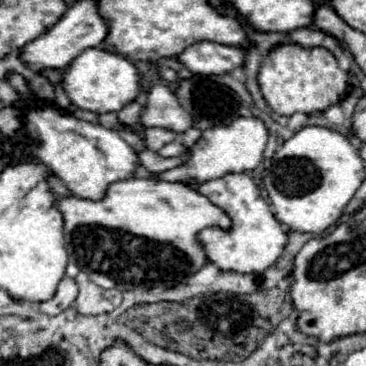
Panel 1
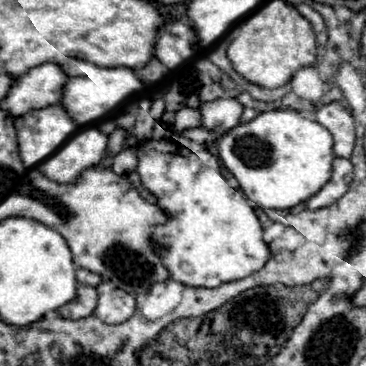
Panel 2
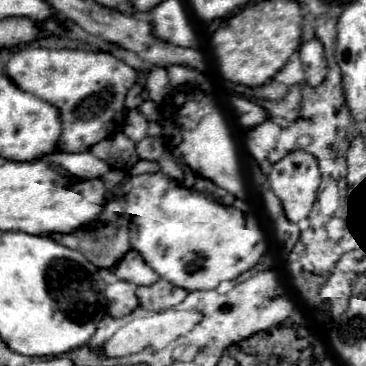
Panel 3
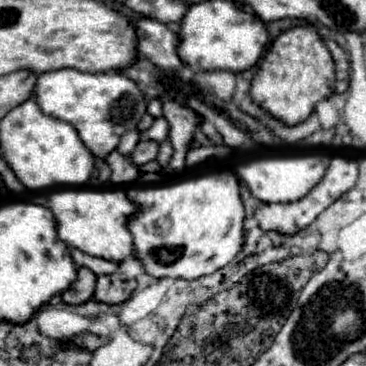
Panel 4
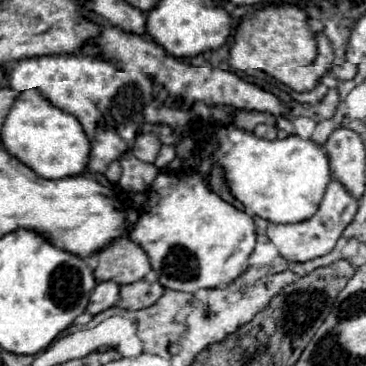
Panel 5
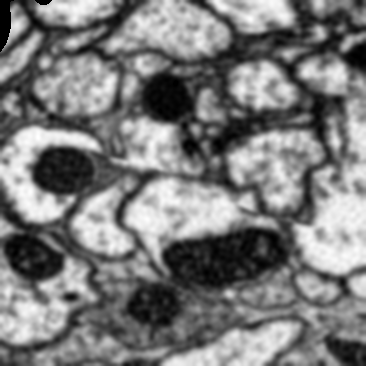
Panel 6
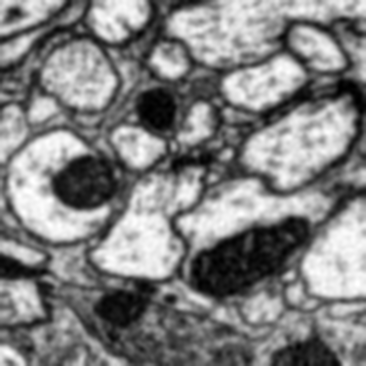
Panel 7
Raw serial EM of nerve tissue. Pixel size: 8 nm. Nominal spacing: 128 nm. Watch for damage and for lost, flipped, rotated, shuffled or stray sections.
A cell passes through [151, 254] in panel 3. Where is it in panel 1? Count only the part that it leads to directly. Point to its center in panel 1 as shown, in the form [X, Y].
[255, 239]

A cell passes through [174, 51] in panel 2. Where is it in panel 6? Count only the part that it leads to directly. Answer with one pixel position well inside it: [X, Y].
[149, 64]

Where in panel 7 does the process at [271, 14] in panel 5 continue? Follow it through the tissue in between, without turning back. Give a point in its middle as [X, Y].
[79, 73]

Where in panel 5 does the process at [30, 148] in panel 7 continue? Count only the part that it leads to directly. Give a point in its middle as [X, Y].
[279, 181]

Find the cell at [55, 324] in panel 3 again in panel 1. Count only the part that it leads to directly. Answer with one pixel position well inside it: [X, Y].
[17, 239]

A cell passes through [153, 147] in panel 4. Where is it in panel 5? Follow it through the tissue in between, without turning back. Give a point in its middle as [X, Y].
[148, 146]

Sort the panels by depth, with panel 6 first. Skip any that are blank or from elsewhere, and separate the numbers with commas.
6, 1, 7, 2, 4, 5, 3

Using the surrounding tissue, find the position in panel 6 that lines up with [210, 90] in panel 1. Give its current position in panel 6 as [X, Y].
[167, 90]

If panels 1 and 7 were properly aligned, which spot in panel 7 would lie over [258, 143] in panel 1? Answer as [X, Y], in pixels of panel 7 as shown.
[121, 146]

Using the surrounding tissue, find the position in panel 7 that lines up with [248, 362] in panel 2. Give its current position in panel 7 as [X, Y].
[113, 353]

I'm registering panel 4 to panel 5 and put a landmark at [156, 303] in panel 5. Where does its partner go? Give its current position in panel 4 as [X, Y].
[143, 297]

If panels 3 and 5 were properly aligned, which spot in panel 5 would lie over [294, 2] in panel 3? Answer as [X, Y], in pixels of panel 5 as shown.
[305, 5]

